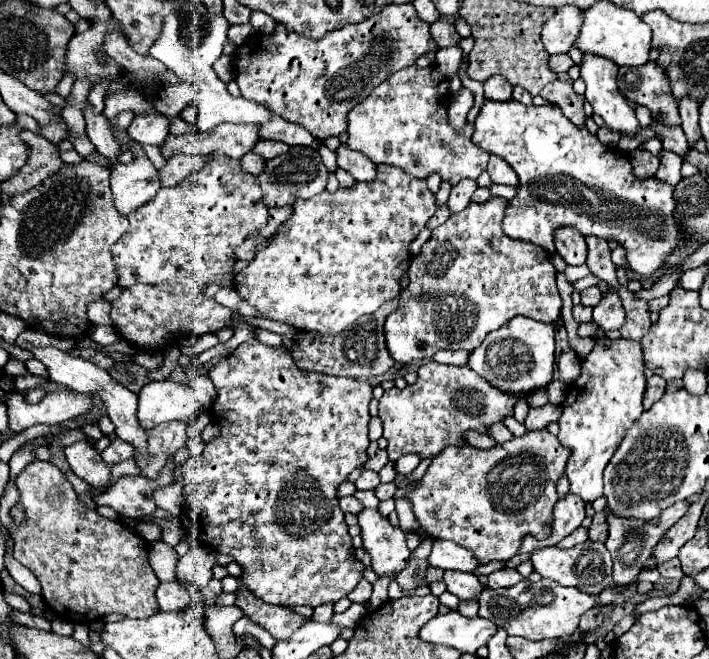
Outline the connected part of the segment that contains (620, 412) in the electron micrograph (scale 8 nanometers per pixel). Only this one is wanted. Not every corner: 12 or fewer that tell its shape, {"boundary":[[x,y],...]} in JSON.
{"boundary":[[611,342],[581,364],[559,418],[585,502],[643,414],[643,354]]}

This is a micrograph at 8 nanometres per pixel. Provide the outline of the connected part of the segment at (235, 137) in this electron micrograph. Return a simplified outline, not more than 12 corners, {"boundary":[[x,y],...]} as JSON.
{"boundary":[[219,124],[191,136],[169,134],[163,158],[223,152],[243,158],[259,140],[255,124]]}

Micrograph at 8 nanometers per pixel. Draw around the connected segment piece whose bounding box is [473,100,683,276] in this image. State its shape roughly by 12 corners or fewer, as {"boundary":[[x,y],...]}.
{"boundary":[[485,100],[473,144],[521,190],[503,234],[615,240],[651,276],[675,188],[551,104]]}

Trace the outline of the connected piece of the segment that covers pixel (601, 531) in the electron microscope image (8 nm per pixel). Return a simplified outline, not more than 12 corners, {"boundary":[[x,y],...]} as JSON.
{"boundary":[[597,512],[587,530],[589,540],[607,540],[605,514]]}

